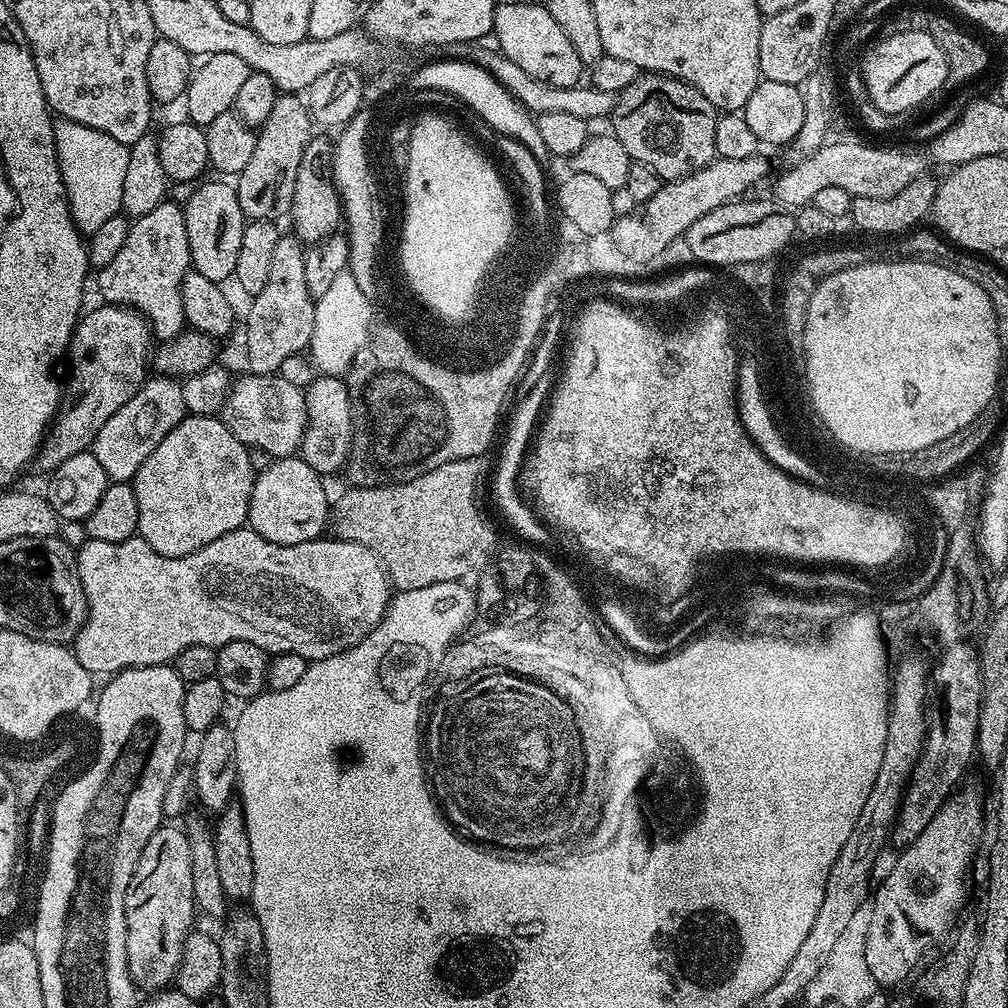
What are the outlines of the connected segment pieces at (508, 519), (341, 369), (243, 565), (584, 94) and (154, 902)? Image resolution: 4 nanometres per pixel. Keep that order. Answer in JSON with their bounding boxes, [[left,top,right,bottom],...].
[[491,387,549,546],[310,270,374,377],[74,526,394,674],[478,50,617,122],[126,826,198,994]]

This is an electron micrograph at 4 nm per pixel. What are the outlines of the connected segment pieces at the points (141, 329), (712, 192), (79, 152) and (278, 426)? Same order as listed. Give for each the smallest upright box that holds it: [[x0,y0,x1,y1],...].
[[34,302,154,474],[616,154,768,256],[55,118,129,234],[222,374,308,458]]

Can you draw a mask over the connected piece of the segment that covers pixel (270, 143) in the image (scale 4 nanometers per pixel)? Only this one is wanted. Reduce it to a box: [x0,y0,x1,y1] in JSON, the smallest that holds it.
[235,94,314,221]

